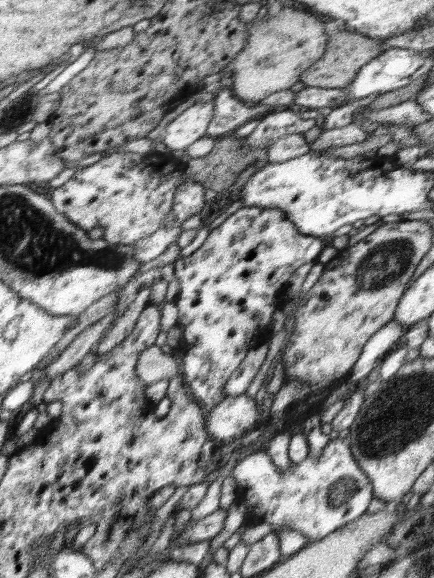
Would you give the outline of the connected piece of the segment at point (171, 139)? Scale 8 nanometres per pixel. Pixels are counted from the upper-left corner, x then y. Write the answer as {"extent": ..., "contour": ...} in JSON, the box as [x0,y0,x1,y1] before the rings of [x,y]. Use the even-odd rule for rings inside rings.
{"extent":[162,99,214,155],"contour":[[[210,99],[204,103],[194,103],[170,121],[162,133],[162,141],[171,150],[171,155],[176,155],[205,135],[214,116],[213,112],[214,99]]]}

